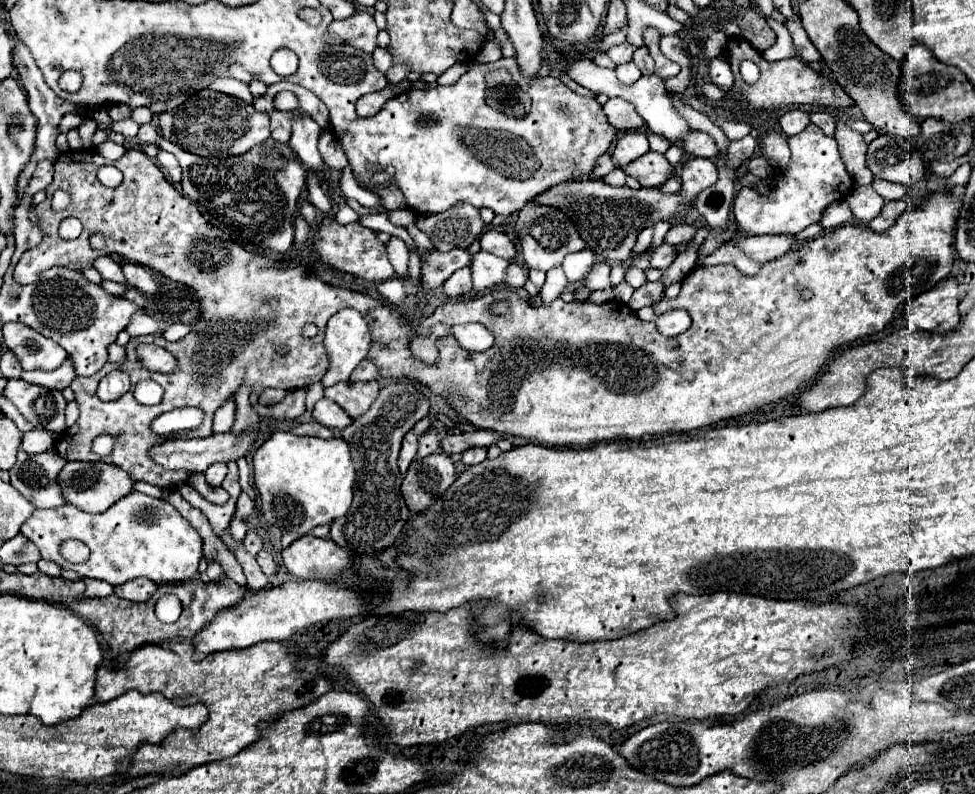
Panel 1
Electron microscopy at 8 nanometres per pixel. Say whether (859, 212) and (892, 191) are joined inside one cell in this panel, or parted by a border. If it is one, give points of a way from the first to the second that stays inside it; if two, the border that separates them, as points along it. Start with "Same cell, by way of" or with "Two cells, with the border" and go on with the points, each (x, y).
Two cells, with the border (871, 185), (874, 188), (874, 191), (877, 191), (884, 198), (884, 201), (886, 203)

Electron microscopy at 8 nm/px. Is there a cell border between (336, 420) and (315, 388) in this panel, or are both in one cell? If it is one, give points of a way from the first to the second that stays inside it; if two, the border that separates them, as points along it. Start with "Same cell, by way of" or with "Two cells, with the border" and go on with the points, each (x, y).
Two cells, with the border (312, 409), (313, 406), (320, 399), (322, 399), (322, 397), (325, 396)

